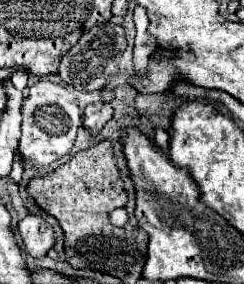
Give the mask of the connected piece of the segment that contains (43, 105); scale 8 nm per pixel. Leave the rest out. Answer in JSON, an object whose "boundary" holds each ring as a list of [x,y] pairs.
{"boundary":[[[39,80],[27,90],[27,98],[21,108],[23,114],[23,136],[19,140],[17,152],[31,162],[31,166],[39,168],[67,154],[75,142],[77,128],[81,124],[81,110],[77,106],[75,96],[63,88],[63,84],[53,80]]]}

